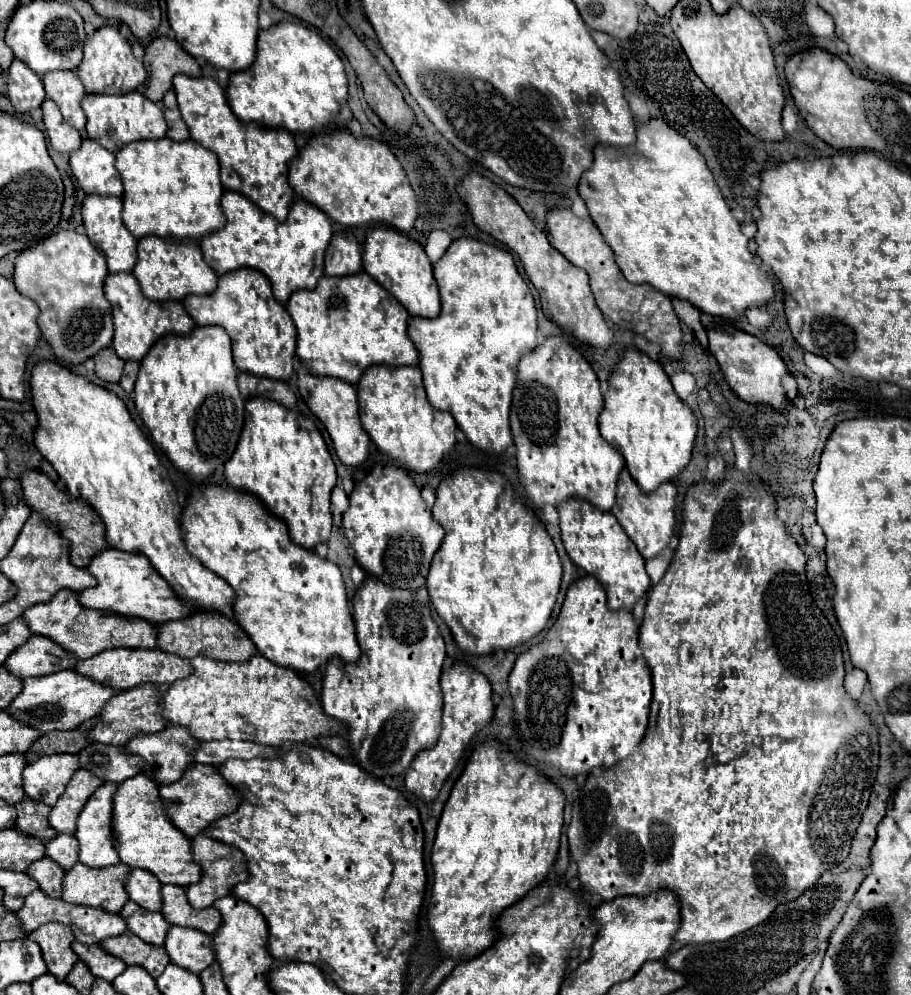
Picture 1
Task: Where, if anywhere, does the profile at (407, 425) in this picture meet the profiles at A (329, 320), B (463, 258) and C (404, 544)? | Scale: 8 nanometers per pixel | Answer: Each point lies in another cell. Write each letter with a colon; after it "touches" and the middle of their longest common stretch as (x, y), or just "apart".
A: touches (386, 365)
B: touches (429, 401)
C: touches (401, 467)

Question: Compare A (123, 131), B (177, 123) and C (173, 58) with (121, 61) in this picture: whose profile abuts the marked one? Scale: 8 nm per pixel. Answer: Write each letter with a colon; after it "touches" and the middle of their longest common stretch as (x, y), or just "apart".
A: touches (112, 94)
B: apart
C: touches (147, 75)

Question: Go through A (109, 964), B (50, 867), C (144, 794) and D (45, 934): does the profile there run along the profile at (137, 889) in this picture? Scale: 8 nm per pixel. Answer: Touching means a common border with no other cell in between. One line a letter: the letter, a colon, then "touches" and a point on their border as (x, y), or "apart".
A: apart
B: apart
C: touches (149, 872)
D: apart

